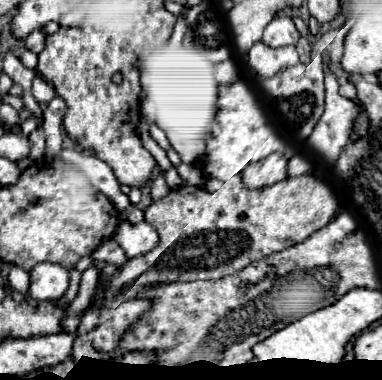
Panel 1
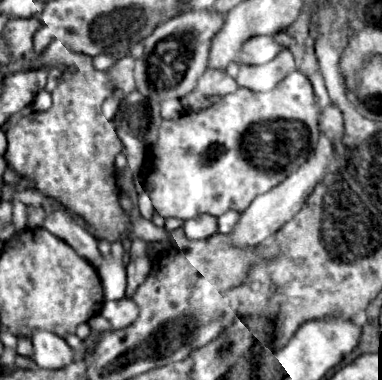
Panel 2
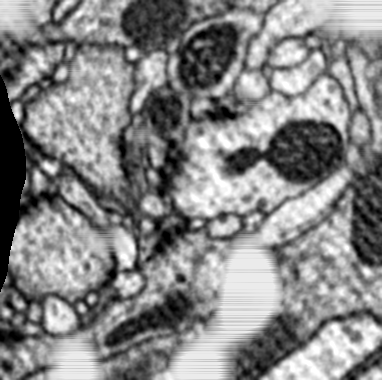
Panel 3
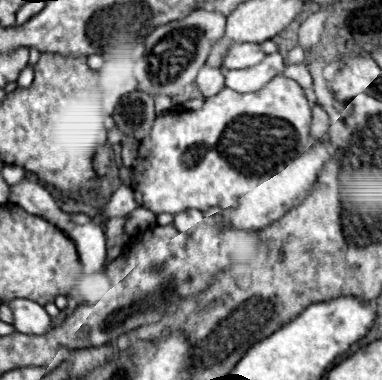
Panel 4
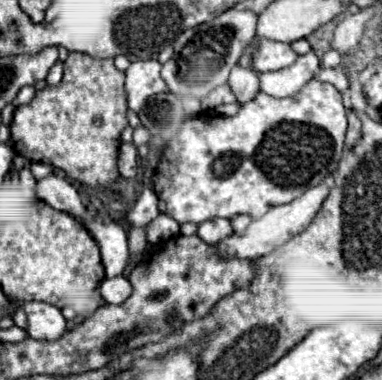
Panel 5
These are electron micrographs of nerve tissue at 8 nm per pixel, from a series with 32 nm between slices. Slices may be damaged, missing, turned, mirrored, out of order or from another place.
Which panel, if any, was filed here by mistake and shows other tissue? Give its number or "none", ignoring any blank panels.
none

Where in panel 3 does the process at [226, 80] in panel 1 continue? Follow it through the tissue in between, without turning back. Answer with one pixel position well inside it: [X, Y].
[203, 109]

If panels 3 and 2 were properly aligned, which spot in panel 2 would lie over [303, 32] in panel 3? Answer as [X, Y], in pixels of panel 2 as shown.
[270, 31]

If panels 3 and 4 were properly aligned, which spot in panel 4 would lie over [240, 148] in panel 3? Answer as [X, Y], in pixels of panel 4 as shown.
[194, 140]

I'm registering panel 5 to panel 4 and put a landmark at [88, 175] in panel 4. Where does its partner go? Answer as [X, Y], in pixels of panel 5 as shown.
[114, 176]

